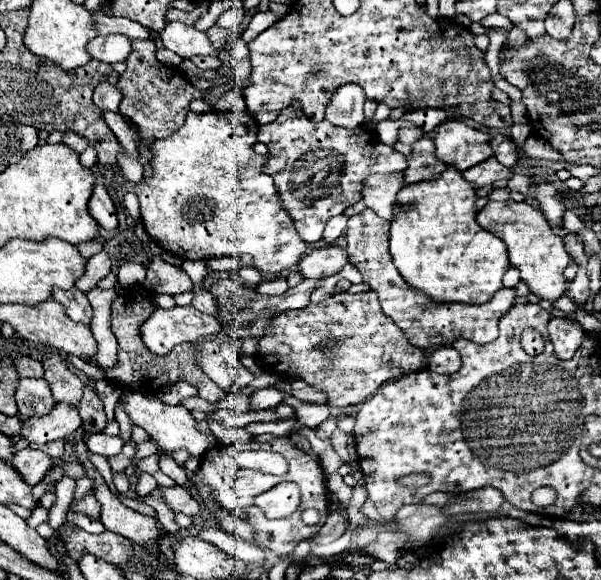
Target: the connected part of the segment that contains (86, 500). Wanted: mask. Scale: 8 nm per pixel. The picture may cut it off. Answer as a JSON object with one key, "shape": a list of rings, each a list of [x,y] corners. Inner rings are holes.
{"shape":[[[93,489],[87,491],[83,499],[73,501],[71,507],[69,507],[69,511],[77,513],[77,515],[85,515],[85,517],[95,519],[95,521],[101,521],[101,505],[99,505],[99,501],[97,501]]]}

